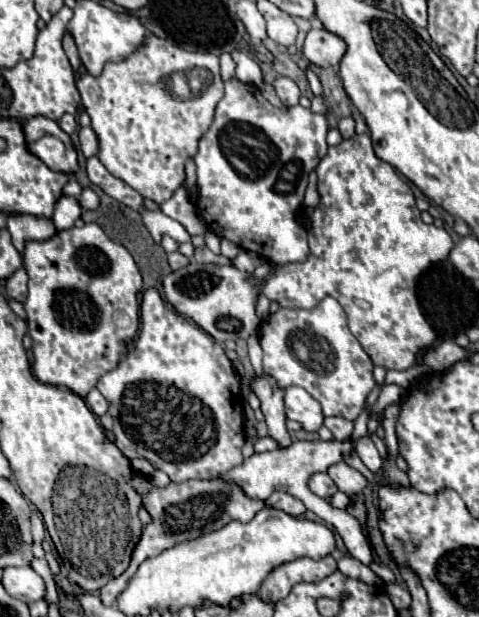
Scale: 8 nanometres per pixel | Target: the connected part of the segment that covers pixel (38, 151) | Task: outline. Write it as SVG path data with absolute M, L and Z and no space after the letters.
M31 117L23 123L25 143L29 151L39 157L49 169L75 173L77 171L77 151L65 131L57 121L45 117Z

